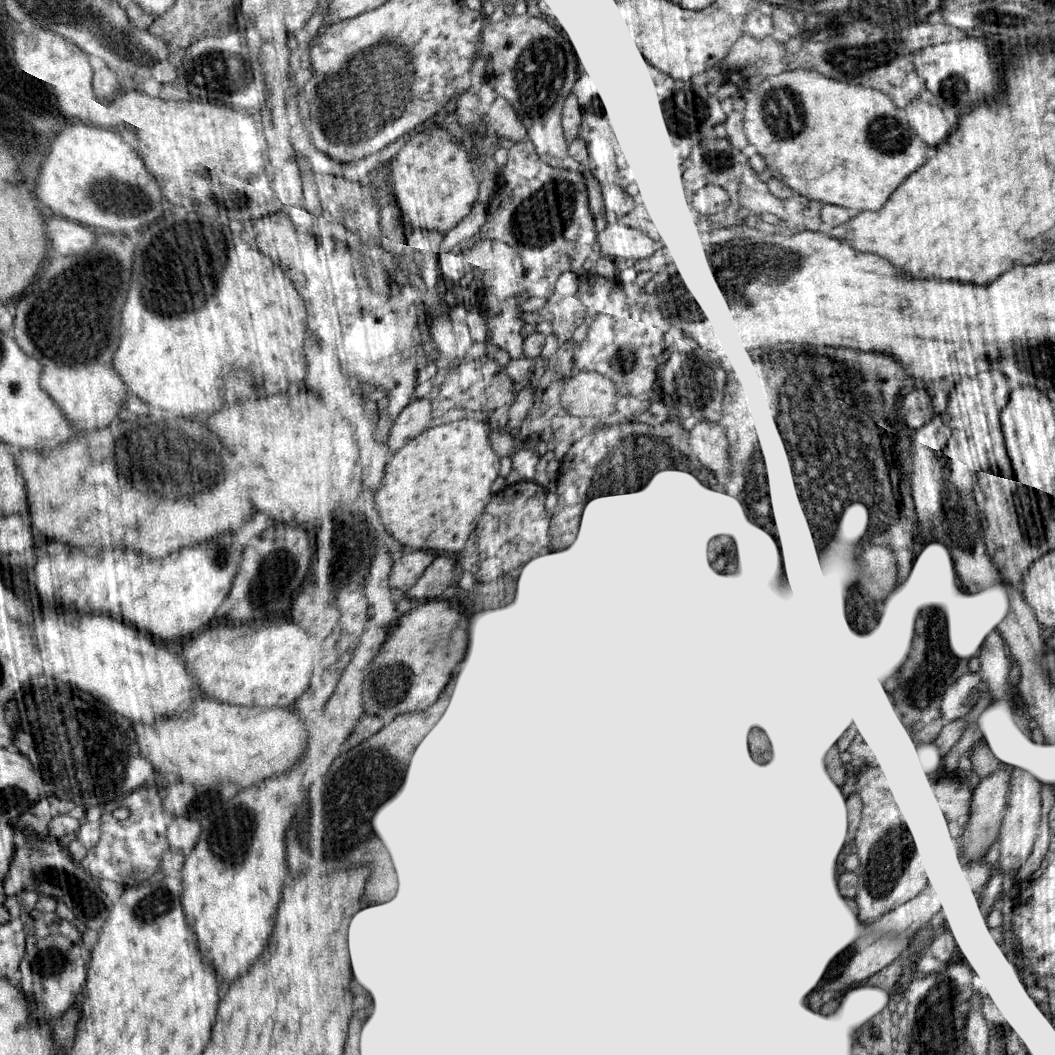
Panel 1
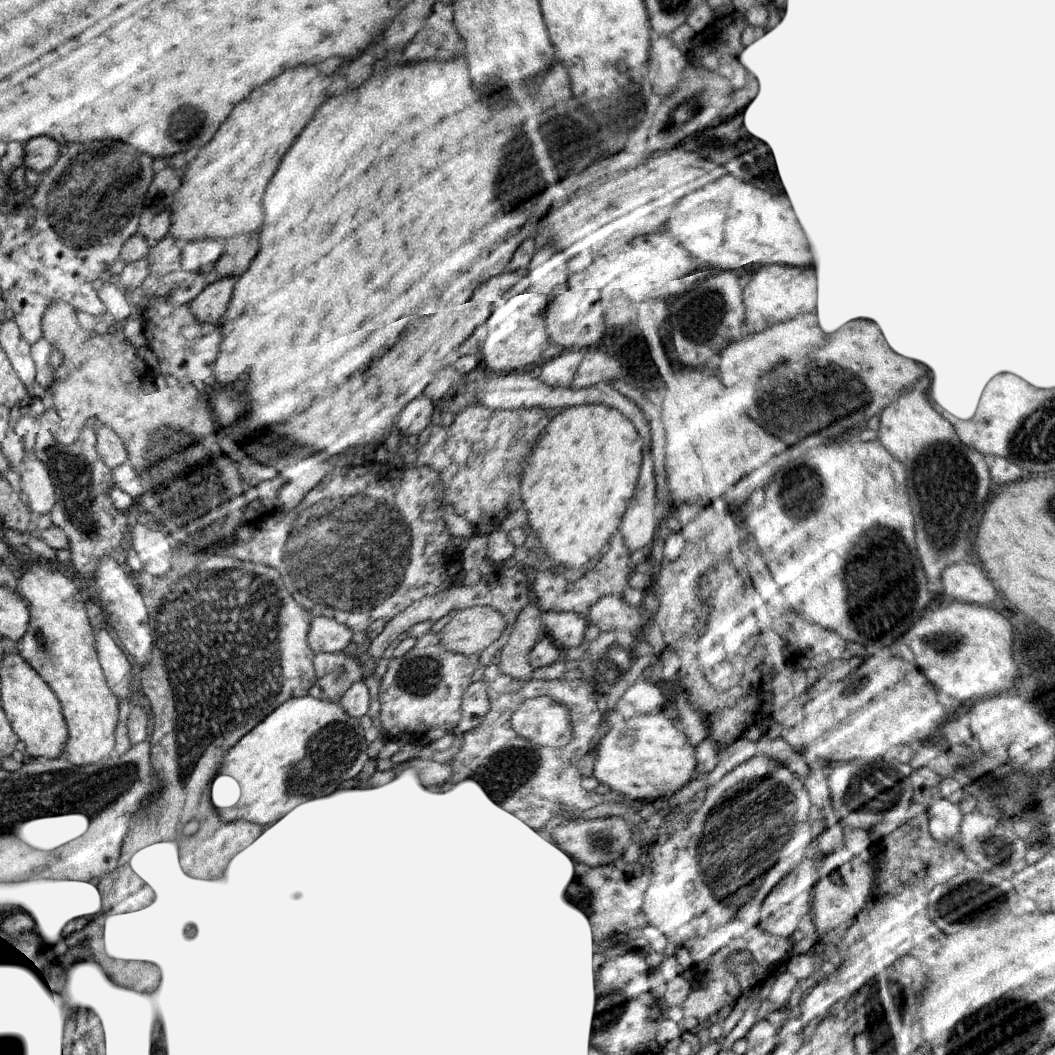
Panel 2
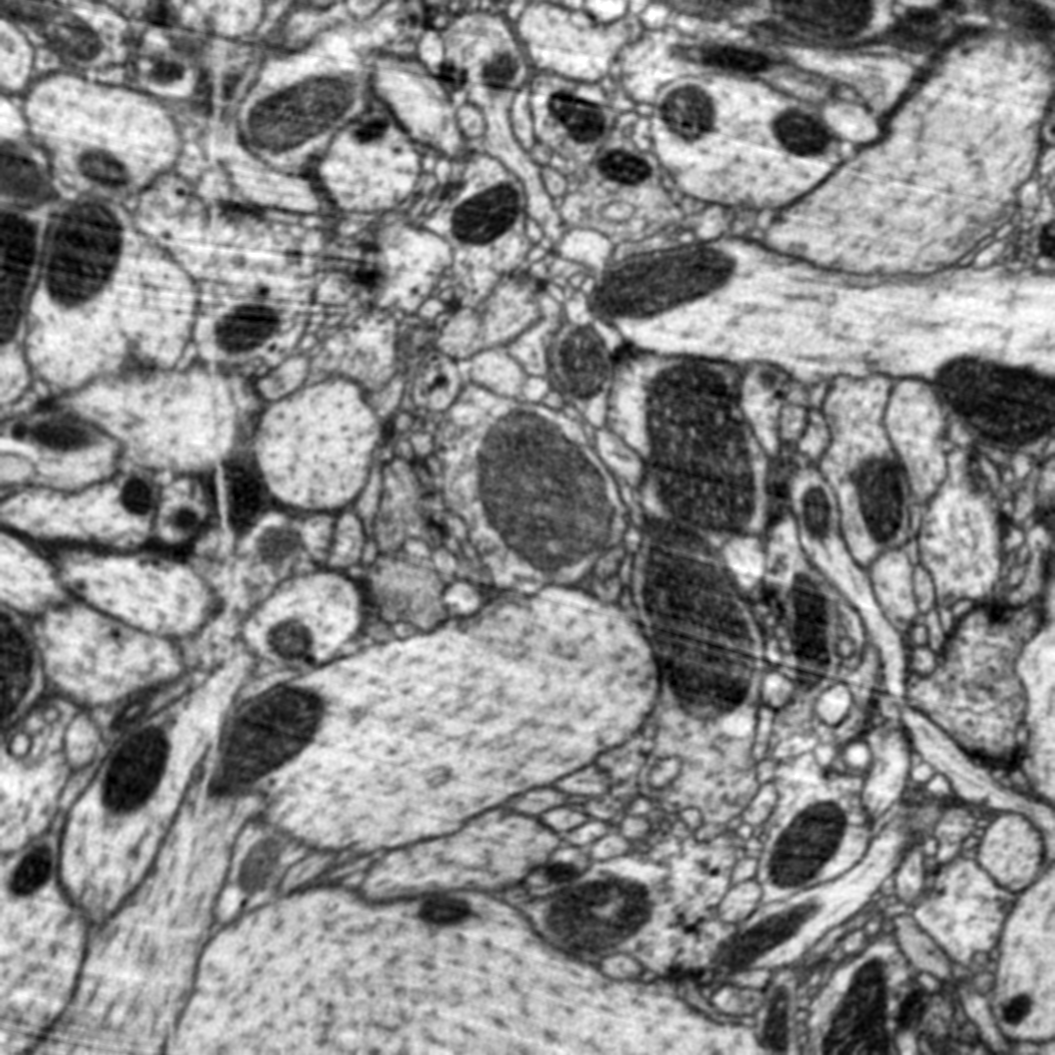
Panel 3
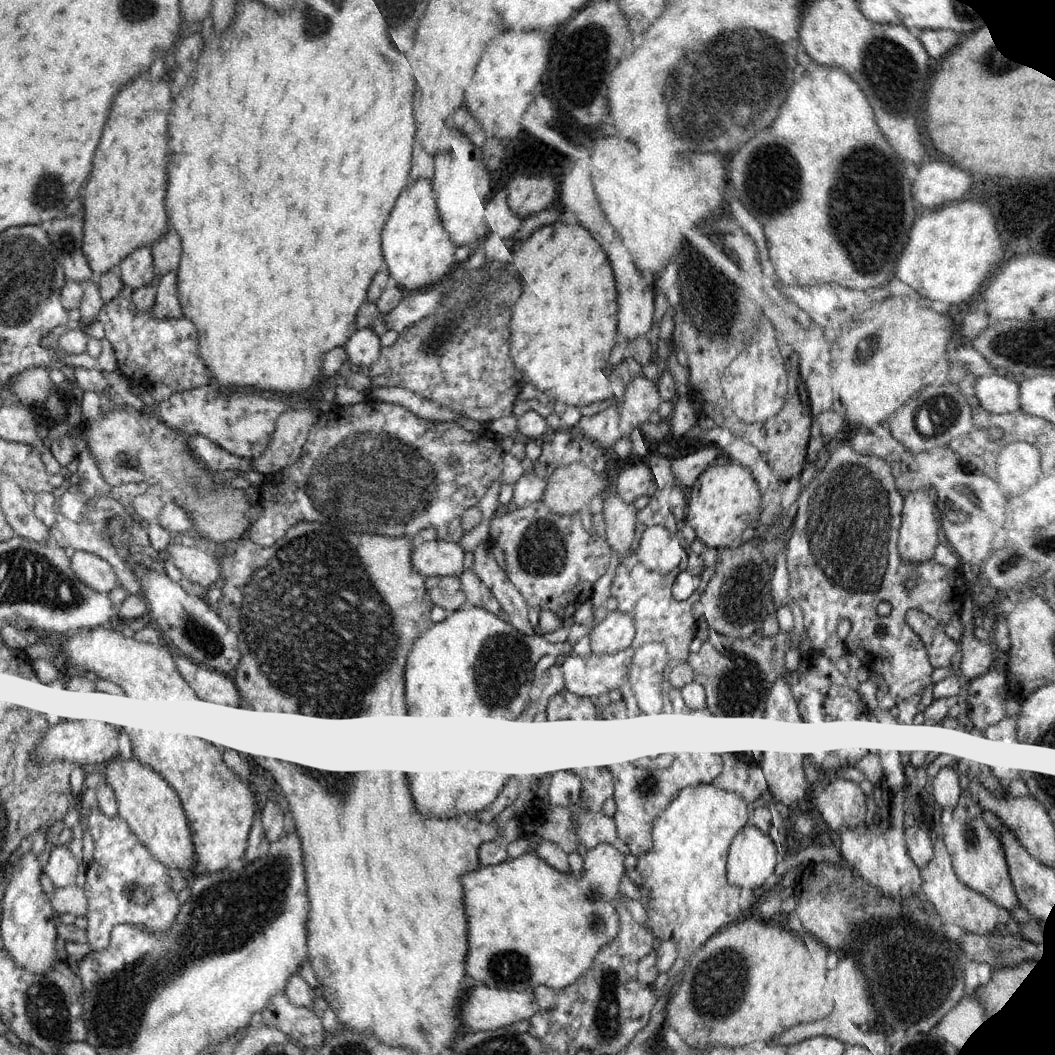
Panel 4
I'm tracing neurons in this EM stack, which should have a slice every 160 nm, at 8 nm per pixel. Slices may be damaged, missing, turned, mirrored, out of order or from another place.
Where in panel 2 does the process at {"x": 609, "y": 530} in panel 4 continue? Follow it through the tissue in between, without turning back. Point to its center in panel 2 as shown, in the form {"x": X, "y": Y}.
{"x": 510, "y": 663}

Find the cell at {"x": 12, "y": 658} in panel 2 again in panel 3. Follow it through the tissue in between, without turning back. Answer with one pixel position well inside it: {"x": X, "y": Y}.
{"x": 916, "y": 425}

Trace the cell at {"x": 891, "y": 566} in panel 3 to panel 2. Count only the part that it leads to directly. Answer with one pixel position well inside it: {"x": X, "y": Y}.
{"x": 2, "y": 612}

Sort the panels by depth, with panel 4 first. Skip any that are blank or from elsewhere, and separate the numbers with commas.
4, 2, 1, 3

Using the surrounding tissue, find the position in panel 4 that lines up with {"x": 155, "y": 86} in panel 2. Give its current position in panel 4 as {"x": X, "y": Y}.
{"x": 16, "y": 166}

